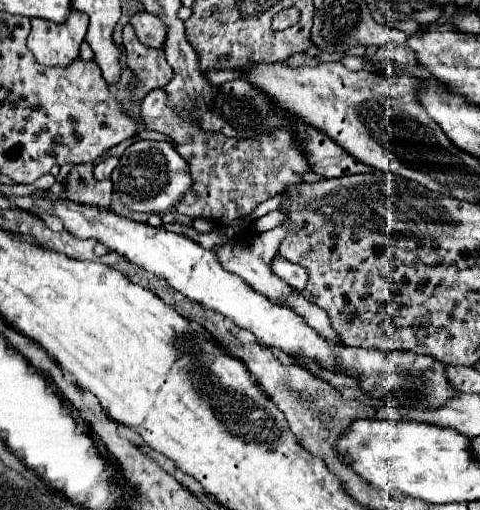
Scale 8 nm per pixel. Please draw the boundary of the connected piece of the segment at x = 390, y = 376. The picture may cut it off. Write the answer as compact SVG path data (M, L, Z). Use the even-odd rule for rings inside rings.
M37 190L33 192L31 198L33 198L33 208L29 212L37 216L43 214L57 216L63 222L63 228L73 236L81 240L93 238L103 246L107 246L107 250L125 256L131 264L141 266L143 270L167 280L171 288L187 296L191 302L199 302L201 306L215 310L225 318L231 318L233 324L237 324L239 328L253 332L259 344L267 348L277 348L291 358L297 356L311 358L315 364L321 364L321 368L325 370L343 372L345 376L357 378L359 388L375 400L395 402L397 408L403 412L421 414L441 408L457 394L457 390L453 390L453 384L447 378L445 364L435 360L433 356L405 352L405 350L383 352L379 348L353 348L341 342L331 342L323 338L319 332L315 332L299 314L295 314L285 306L271 304L265 294L253 290L237 274L223 270L215 252L205 250L203 246L199 246L197 242L193 242L183 234L153 228L145 222L125 218L113 210L103 210L99 206L93 208L93 204L79 204L73 200L51 198L47 190Z

